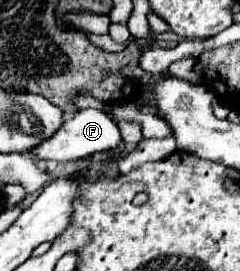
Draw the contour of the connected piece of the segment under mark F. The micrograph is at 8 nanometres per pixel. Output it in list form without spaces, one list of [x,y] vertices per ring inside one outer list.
[[[85,108],[75,112],[73,116],[65,118],[63,126],[59,128],[59,132],[45,140],[45,144],[39,144],[33,154],[37,154],[43,160],[59,160],[59,162],[69,162],[69,160],[79,160],[79,158],[87,158],[93,156],[97,152],[105,152],[105,150],[113,150],[123,142],[119,126],[115,124],[115,120],[99,108]]]

